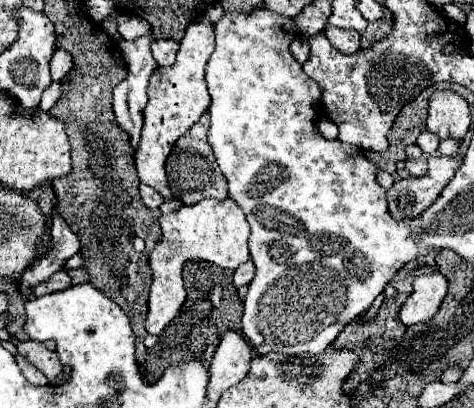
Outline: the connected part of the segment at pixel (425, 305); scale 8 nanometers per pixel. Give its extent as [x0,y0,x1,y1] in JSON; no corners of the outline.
[399,271,447,325]

